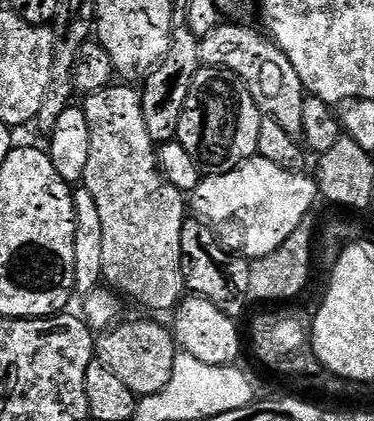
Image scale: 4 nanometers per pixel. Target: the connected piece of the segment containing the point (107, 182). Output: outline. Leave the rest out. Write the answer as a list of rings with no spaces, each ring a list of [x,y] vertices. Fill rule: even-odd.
[[[113,86],[85,95],[82,107],[90,126],[90,162],[82,187],[94,198],[102,218],[103,283],[121,297],[133,300],[152,312],[171,313],[185,295],[184,279],[180,273],[180,238],[186,219],[186,196],[164,181],[156,164],[157,145],[146,130],[140,92],[132,86]]]

